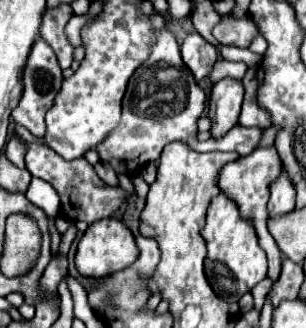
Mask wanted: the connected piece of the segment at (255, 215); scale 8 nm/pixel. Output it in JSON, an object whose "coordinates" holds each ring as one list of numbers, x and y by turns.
{"coordinates":[[257,148,249,156,243,156,231,164,225,164,217,176,219,190,223,194,227,194,237,204,241,216,253,224,257,238,259,238,259,246,265,250,267,260,269,260,269,274,267,276,271,280,279,278,281,252,275,244,275,240,267,232,267,200,269,200,269,184,279,176,279,170,281,170,281,158,279,158,277,150,275,148]]}

